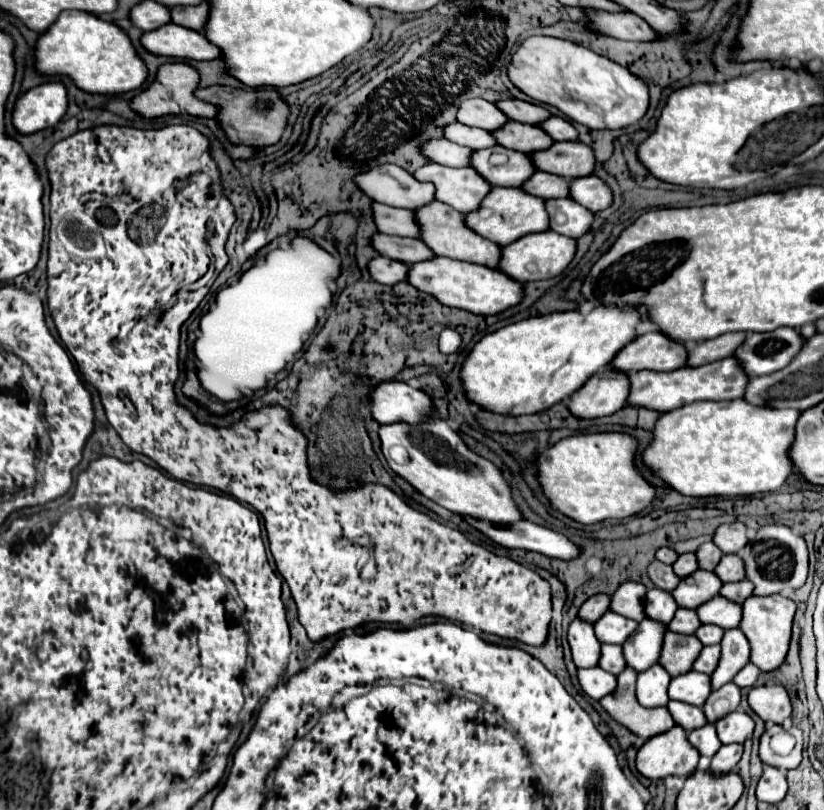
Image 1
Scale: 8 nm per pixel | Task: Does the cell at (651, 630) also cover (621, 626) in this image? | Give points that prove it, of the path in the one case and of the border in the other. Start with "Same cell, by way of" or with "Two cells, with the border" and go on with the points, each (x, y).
Two cells, with the border (623, 646), (623, 643), (625, 643), (625, 641), (637, 630), (639, 622)

